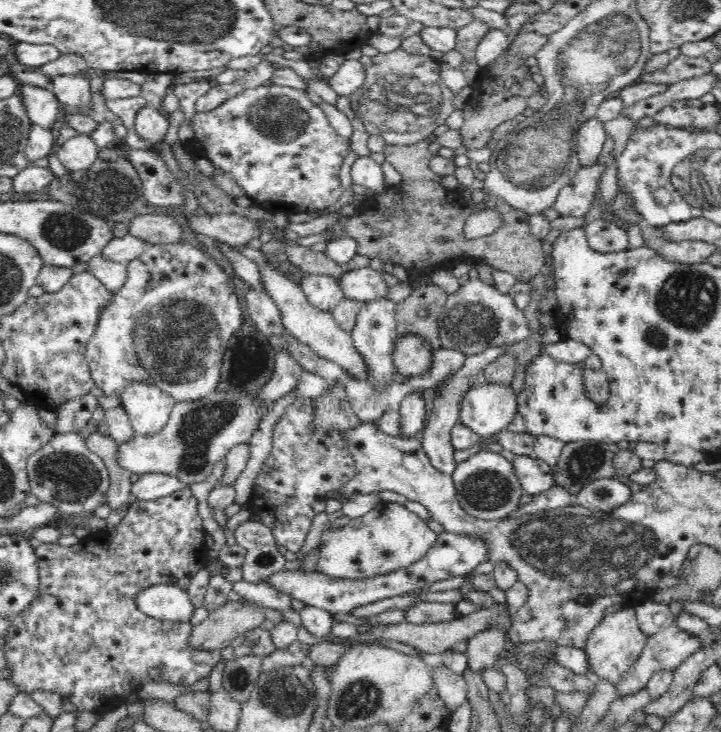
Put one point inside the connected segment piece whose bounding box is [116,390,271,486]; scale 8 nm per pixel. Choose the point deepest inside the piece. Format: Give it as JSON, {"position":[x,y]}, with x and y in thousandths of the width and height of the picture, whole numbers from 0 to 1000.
{"position":[276,592]}

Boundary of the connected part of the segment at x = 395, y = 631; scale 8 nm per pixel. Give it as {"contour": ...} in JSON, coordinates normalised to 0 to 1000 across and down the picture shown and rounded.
{"contour":[[[685,825],[680,831],[664,832],[660,836],[638,842],[635,846],[624,850],[577,854],[570,852],[564,847],[559,847],[555,852],[519,854],[513,861],[508,861],[505,866],[513,866],[523,873],[545,874],[562,881],[571,881],[577,887],[584,888],[584,891],[605,893],[624,888],[634,877],[652,874],[657,869],[671,865],[678,859],[685,859],[687,857],[696,859],[699,869],[703,869],[712,855],[712,840],[705,832],[705,828],[693,829],[693,827]]]}

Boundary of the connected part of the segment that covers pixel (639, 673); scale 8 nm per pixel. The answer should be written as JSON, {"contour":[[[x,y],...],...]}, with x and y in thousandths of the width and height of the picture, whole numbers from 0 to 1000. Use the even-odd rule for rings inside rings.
{"contour":[[[932,852],[925,861],[897,872],[895,885],[890,888],[882,907],[863,923],[863,929],[854,934],[857,951],[874,949],[885,943],[897,939],[902,925],[914,915],[926,915],[940,913],[957,895],[974,887],[975,881],[968,869],[956,866],[951,861],[945,861],[940,855]]]}

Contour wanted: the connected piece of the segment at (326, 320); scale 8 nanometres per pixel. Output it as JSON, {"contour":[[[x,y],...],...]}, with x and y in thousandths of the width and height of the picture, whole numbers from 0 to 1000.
{"contour":[[[341,335],[334,337],[333,343],[341,352],[358,362],[362,387],[372,404],[386,417],[397,454],[433,475],[441,486],[474,499],[474,503],[480,504],[488,512],[488,516],[494,516],[494,519],[508,518],[509,500],[505,488],[491,473],[487,455],[480,454],[466,443],[459,425],[442,423],[442,421],[433,418],[426,410],[417,389],[408,387],[408,383],[402,381],[402,378],[397,378],[391,369],[386,369],[384,362],[370,357],[369,348],[366,348],[366,343],[362,339],[356,340]]]}

